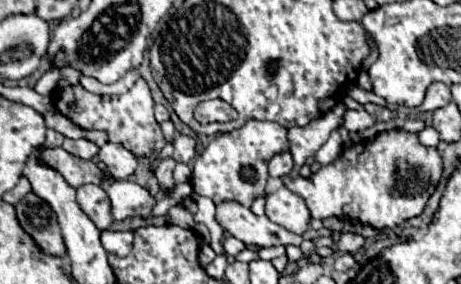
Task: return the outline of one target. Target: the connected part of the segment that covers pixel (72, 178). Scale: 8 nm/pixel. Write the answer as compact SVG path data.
M62 147L42 149L38 159L40 159L42 165L48 165L48 167L56 169L64 177L64 181L72 187L80 187L84 183L104 185L102 183L102 173L98 171L98 167L92 161L74 157L68 151L64 151Z

